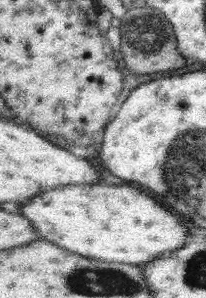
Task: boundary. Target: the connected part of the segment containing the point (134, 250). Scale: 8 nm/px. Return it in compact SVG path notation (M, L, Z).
M101 183L59 186L19 205L41 239L91 259L143 266L161 253L181 249L189 237L187 225L135 185Z

